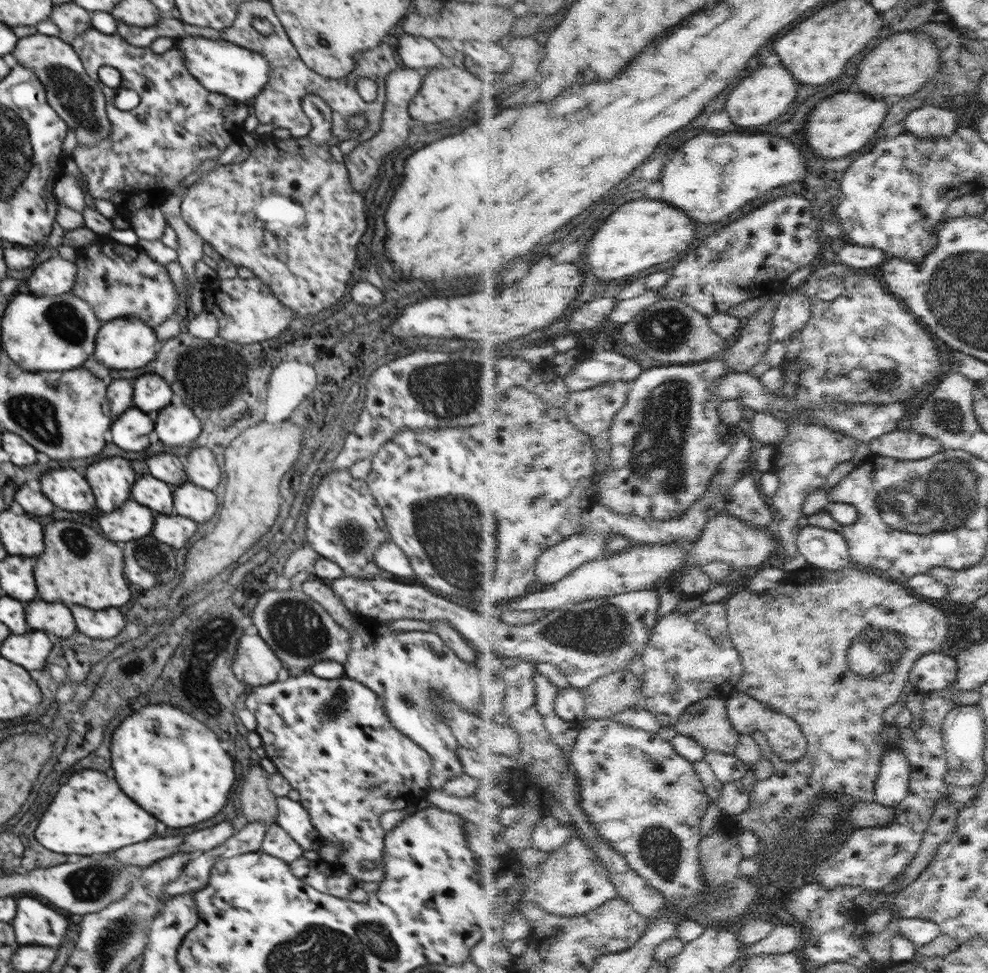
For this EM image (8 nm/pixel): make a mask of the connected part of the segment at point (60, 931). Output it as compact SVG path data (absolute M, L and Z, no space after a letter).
M28 896L17 900L15 918L10 924L19 945L54 948L61 946L63 937L71 926L70 920L61 913Z

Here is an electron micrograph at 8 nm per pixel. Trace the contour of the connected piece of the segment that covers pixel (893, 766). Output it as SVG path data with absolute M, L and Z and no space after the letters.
M902 748L888 751L877 781L877 801L889 807L902 804L911 793L912 764Z

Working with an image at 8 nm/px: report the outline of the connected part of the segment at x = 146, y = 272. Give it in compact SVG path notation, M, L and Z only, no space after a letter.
M107 238L105 242L98 240L80 251L75 265L76 283L71 292L85 300L101 322L139 318L150 328L156 328L178 312L179 293L168 270L163 264L150 258L139 244L128 246L112 238Z

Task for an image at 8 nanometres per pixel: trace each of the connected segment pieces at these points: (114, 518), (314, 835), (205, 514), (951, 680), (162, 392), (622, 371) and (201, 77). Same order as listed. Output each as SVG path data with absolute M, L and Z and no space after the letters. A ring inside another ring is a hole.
M128 500L122 508L100 516L98 524L112 542L128 542L140 536L148 536L154 528L156 513L150 508ZM152 520L152 522L150 522Z
M277 797L278 823L303 850L318 851L324 845L320 833L313 827L309 812L300 801L288 797Z
M188 481L173 488L174 514L199 522L208 522L219 509L216 495L205 488L200 488Z
M930 652L914 666L910 684L922 692L950 689L956 685L956 675L958 666L953 653Z
M154 373L150 376L140 376L134 382L133 406L142 409L144 412L157 414L165 406L172 403L172 388L164 377Z
M602 350L585 359L569 374L568 381L571 392L591 389L604 381L626 381L633 384L644 372L642 364L621 351Z
M187 36L179 39L176 48L180 55L185 56L188 72L210 92L236 99L242 103L260 94L268 82L270 65L266 57L222 38L208 40L202 36Z

